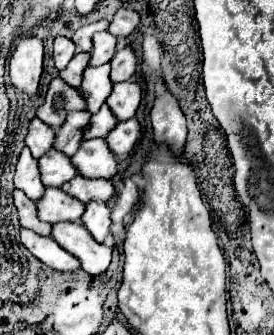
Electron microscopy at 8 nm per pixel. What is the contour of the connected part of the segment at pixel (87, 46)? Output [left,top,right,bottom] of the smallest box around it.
[72,20,110,52]

